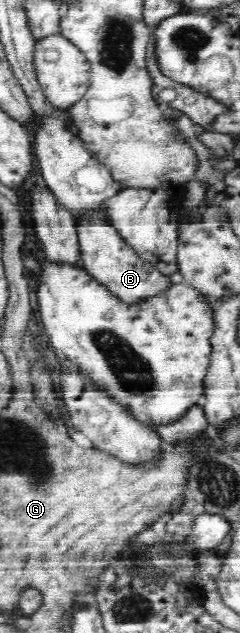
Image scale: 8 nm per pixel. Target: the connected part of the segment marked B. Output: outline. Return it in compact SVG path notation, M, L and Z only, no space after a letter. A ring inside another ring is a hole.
M104 209L92 217L77 220L78 241L81 246L81 263L83 269L112 296L128 306L138 306L150 298L170 290L172 281L169 276L158 273L146 260L139 257L112 228L105 219Z

